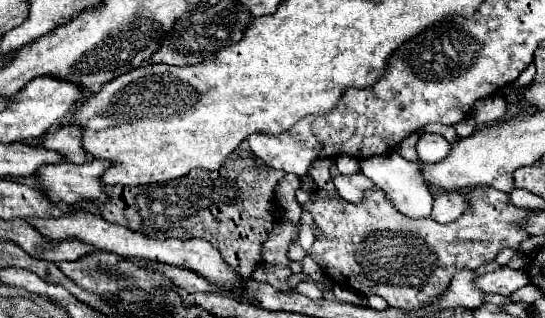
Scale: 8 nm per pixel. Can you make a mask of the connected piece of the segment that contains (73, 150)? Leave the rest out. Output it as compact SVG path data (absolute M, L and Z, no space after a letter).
M64 124L60 128L54 128L52 132L46 132L46 136L42 136L40 146L60 152L68 162L84 164L88 162L88 154L84 152L80 140L82 140L82 130L74 124Z

